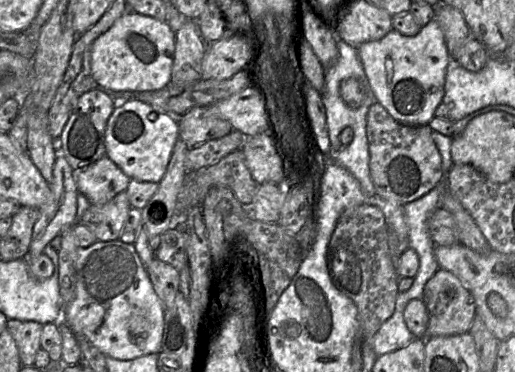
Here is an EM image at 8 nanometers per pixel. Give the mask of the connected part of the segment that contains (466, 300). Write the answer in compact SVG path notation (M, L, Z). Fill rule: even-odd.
M439 268L425 284L421 299L428 311L427 337L451 336L469 331L476 316L474 296L454 274Z

